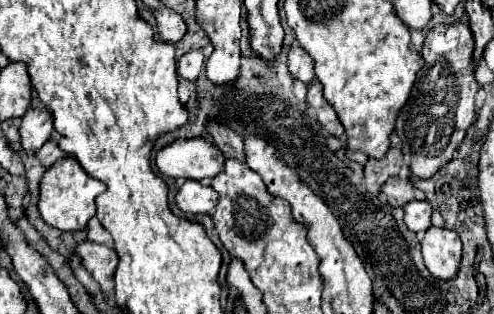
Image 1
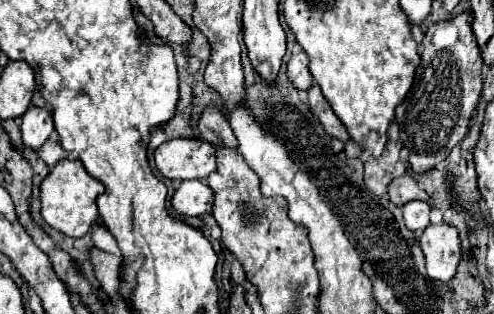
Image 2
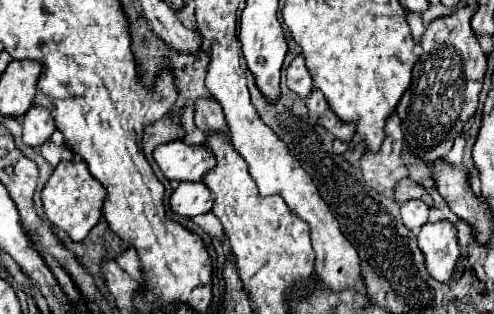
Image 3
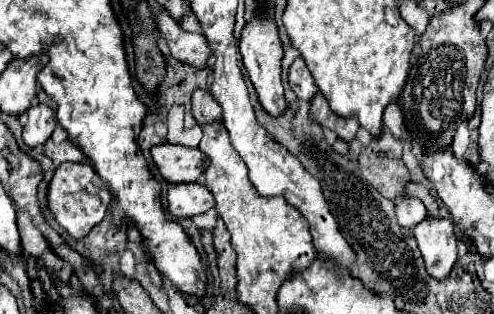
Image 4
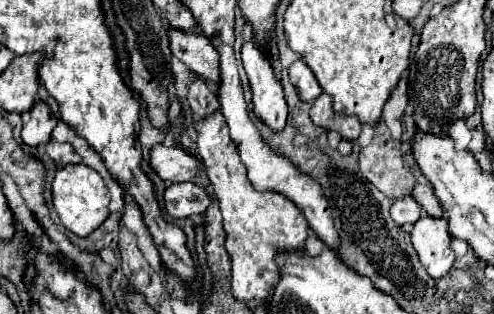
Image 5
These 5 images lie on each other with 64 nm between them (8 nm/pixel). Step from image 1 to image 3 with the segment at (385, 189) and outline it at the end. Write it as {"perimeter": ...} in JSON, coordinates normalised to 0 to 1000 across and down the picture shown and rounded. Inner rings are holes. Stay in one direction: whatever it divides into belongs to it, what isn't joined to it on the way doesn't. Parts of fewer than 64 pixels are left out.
{"perimeter":[[[830,567],[810,573],[810,586],[802,586],[798,637],[802,637],[806,650],[814,650],[814,643],[826,643],[826,637],[834,637],[834,631],[858,637],[866,656],[874,656],[874,631],[870,631],[870,618],[866,618],[866,611],[862,611],[862,605],[858,605],[850,586],[834,580]]]}

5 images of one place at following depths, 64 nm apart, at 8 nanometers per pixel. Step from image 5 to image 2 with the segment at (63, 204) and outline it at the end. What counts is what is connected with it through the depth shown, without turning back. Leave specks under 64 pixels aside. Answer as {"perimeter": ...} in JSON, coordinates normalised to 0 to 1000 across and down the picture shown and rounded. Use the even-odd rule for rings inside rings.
{"perimeter":[[[121,510],[101,554],[81,586],[81,643],[85,643],[85,694],[97,720],[138,745],[138,752],[170,752],[186,707],[198,694],[194,631],[211,611],[211,586],[202,573],[178,561],[162,510]]]}

